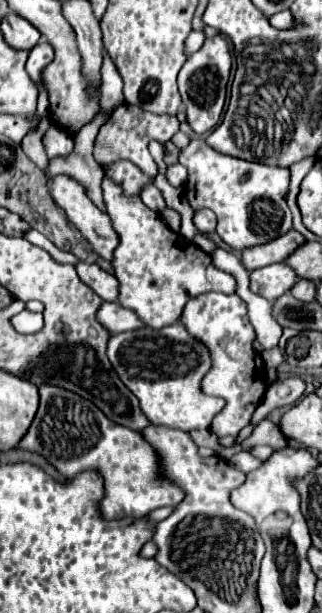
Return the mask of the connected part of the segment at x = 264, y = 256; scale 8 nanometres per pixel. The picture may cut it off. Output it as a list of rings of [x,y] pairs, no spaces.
[[[290,229],[286,235],[264,243],[264,245],[256,245],[256,247],[248,247],[246,251],[240,251],[240,263],[246,267],[246,271],[254,271],[272,263],[282,263],[294,249],[298,249],[306,239]]]

